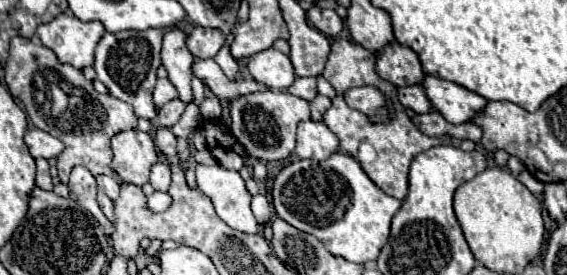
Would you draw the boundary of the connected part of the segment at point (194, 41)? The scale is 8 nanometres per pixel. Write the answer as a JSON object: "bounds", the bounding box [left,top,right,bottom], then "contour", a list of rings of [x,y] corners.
{"bounds":[187,27,225,59],"contour":[[[193,27],[193,31],[187,35],[187,49],[191,55],[199,59],[209,59],[215,57],[217,51],[223,47],[225,35],[217,29],[203,29],[203,27]]]}

